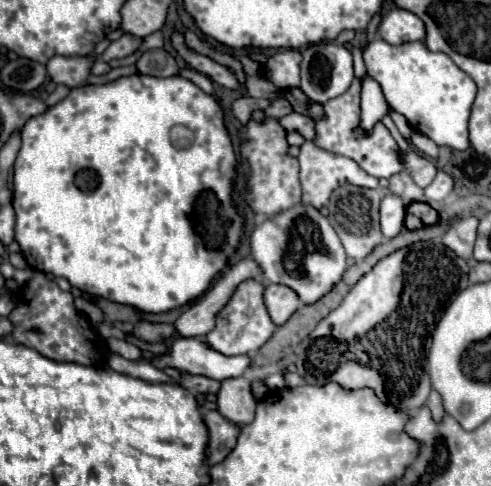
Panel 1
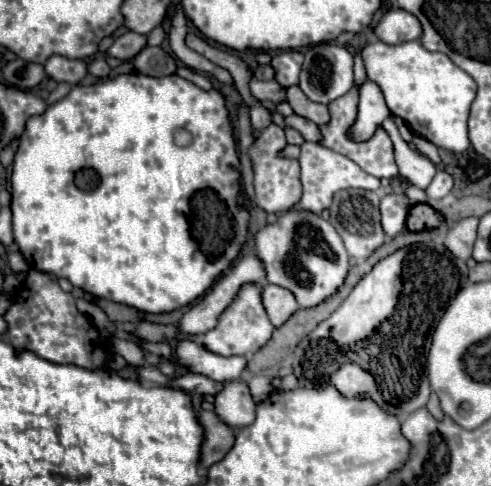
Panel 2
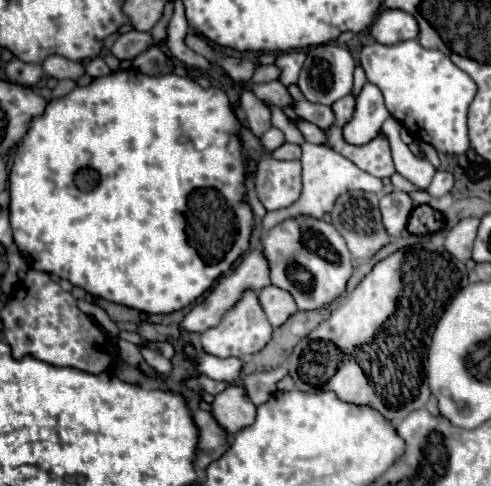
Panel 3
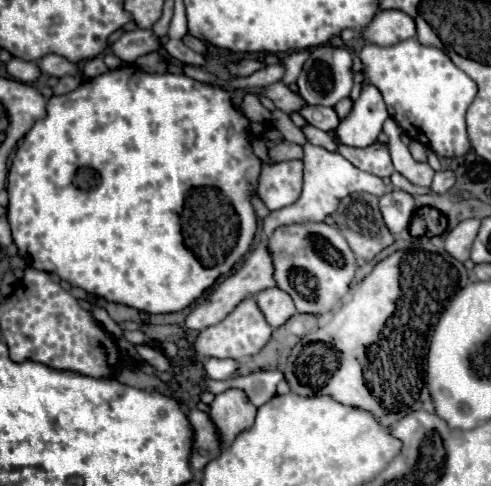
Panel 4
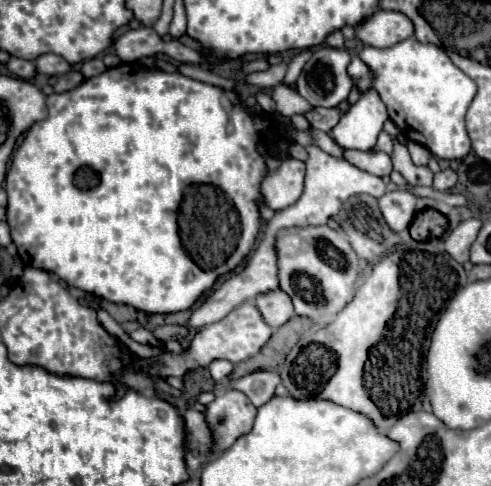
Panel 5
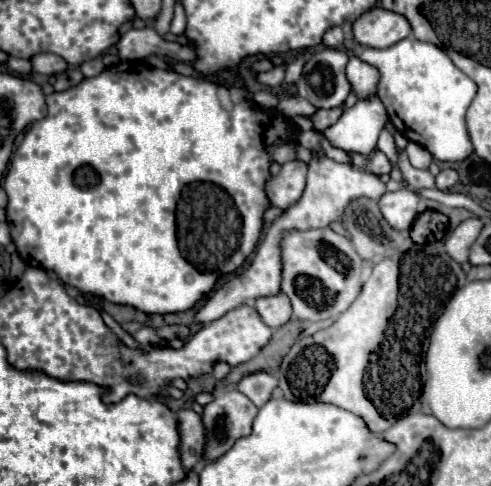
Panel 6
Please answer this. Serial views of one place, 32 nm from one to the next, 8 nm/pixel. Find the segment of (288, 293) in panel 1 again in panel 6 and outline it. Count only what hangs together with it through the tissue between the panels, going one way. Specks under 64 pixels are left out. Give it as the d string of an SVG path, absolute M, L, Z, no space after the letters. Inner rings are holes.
M278 292L276 296L262 296L256 298L254 302L260 318L270 326L270 328L280 328L292 318L292 304L284 292Z

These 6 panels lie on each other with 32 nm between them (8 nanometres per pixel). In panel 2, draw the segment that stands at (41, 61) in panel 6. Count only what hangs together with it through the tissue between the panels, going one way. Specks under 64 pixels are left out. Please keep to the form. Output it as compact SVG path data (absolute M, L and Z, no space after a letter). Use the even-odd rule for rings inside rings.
M52 56L44 68L52 80L68 82L72 86L76 86L88 74L88 62L86 60L68 60L64 56Z

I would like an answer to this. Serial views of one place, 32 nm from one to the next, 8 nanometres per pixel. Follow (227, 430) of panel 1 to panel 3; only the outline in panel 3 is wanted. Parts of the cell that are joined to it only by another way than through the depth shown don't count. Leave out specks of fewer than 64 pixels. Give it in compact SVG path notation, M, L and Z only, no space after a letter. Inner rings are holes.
M198 410L194 412L194 422L200 428L200 442L198 442L198 452L196 452L196 468L208 468L212 460L218 460L230 446L230 438L216 424L216 418L210 412Z

